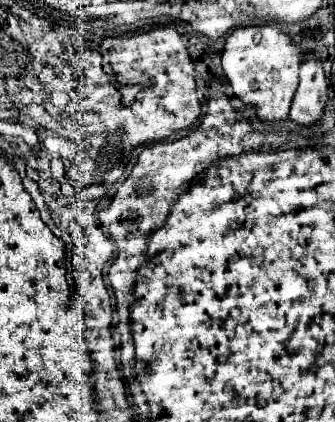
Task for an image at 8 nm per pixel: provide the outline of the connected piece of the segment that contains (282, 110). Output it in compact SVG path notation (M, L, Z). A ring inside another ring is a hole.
M274 24L236 28L226 38L222 52L222 70L234 90L234 96L238 96L244 104L254 106L262 122L278 124L288 120L290 104L298 88L298 68L298 46Z

